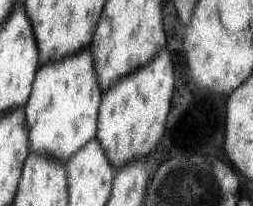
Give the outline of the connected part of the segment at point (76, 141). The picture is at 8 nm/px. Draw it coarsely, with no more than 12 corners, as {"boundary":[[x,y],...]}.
{"boundary":[[90,47],[41,66],[29,152],[67,164],[97,136]]}

